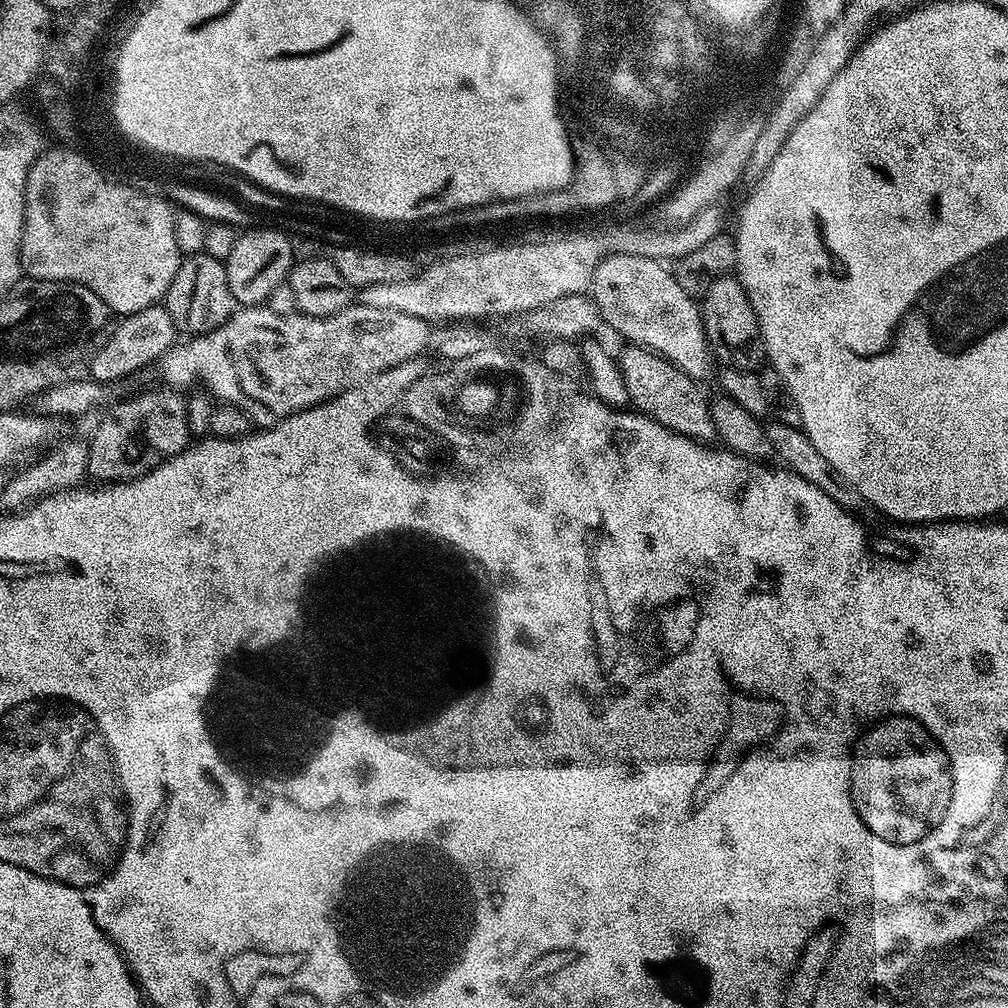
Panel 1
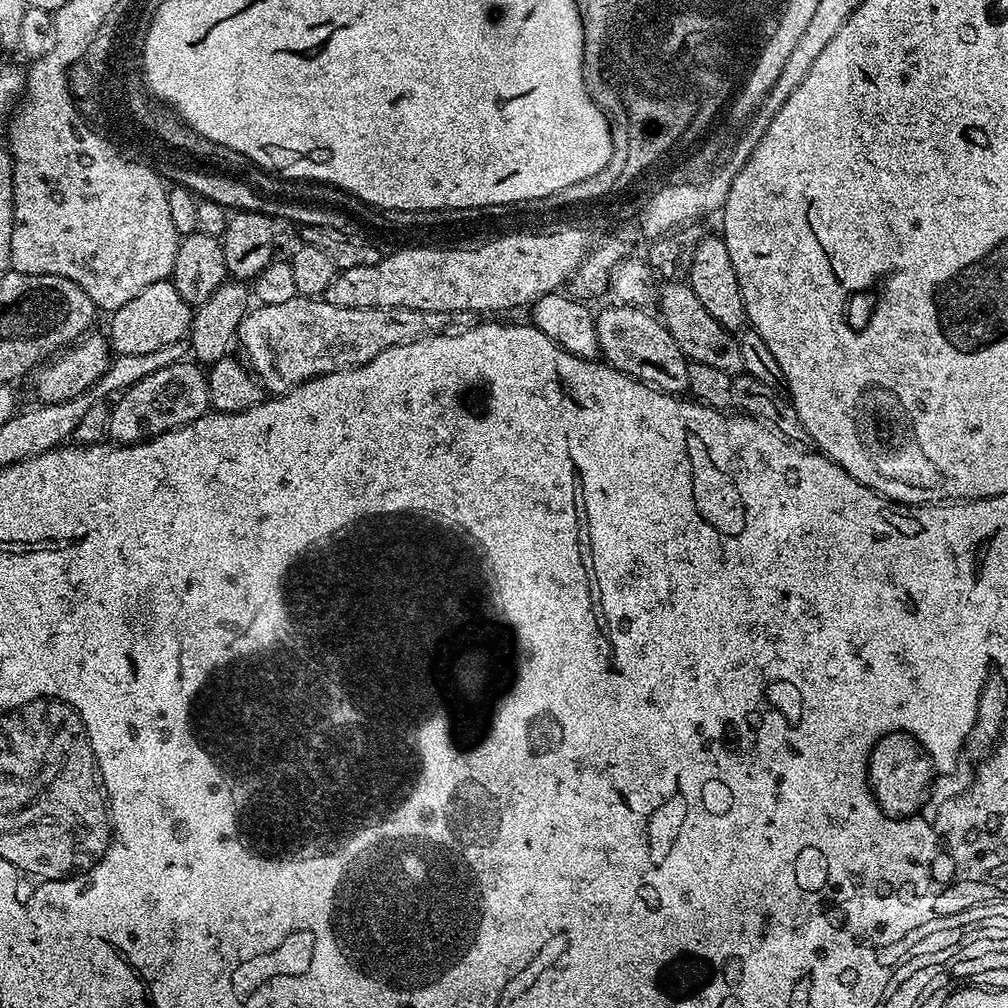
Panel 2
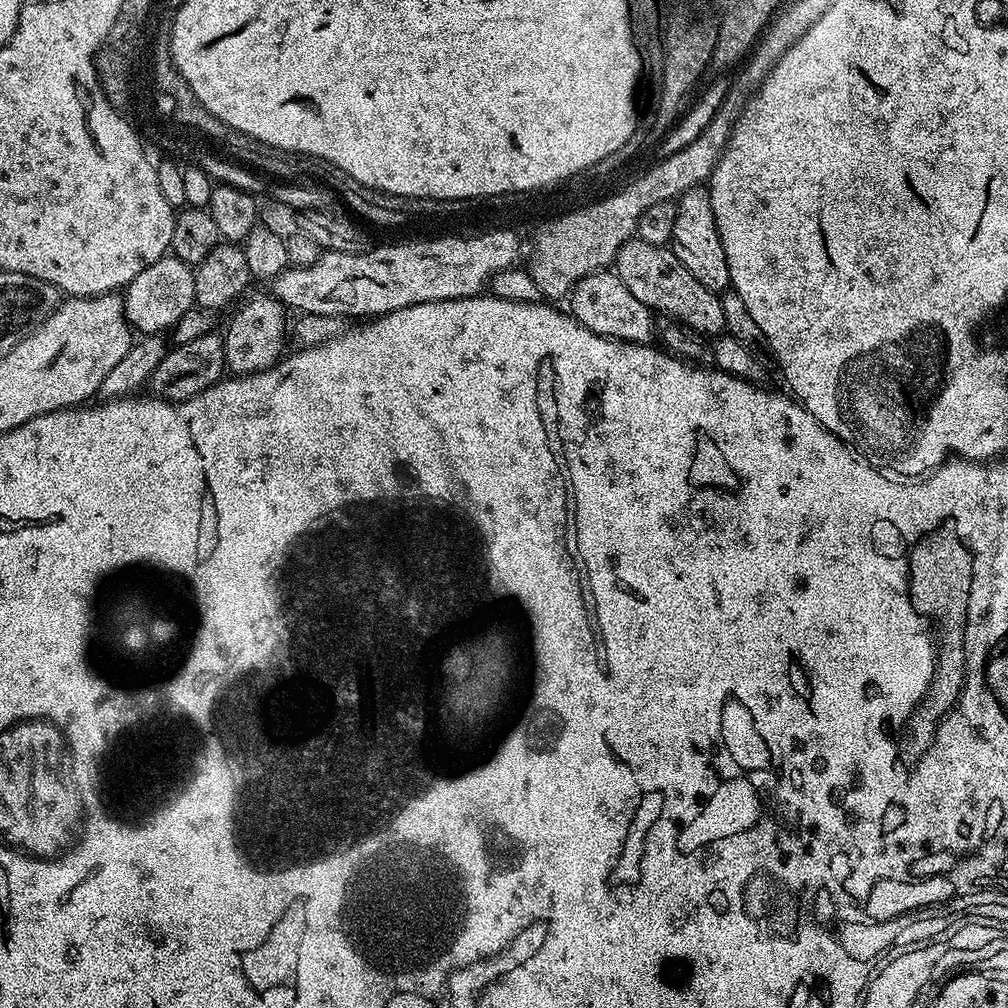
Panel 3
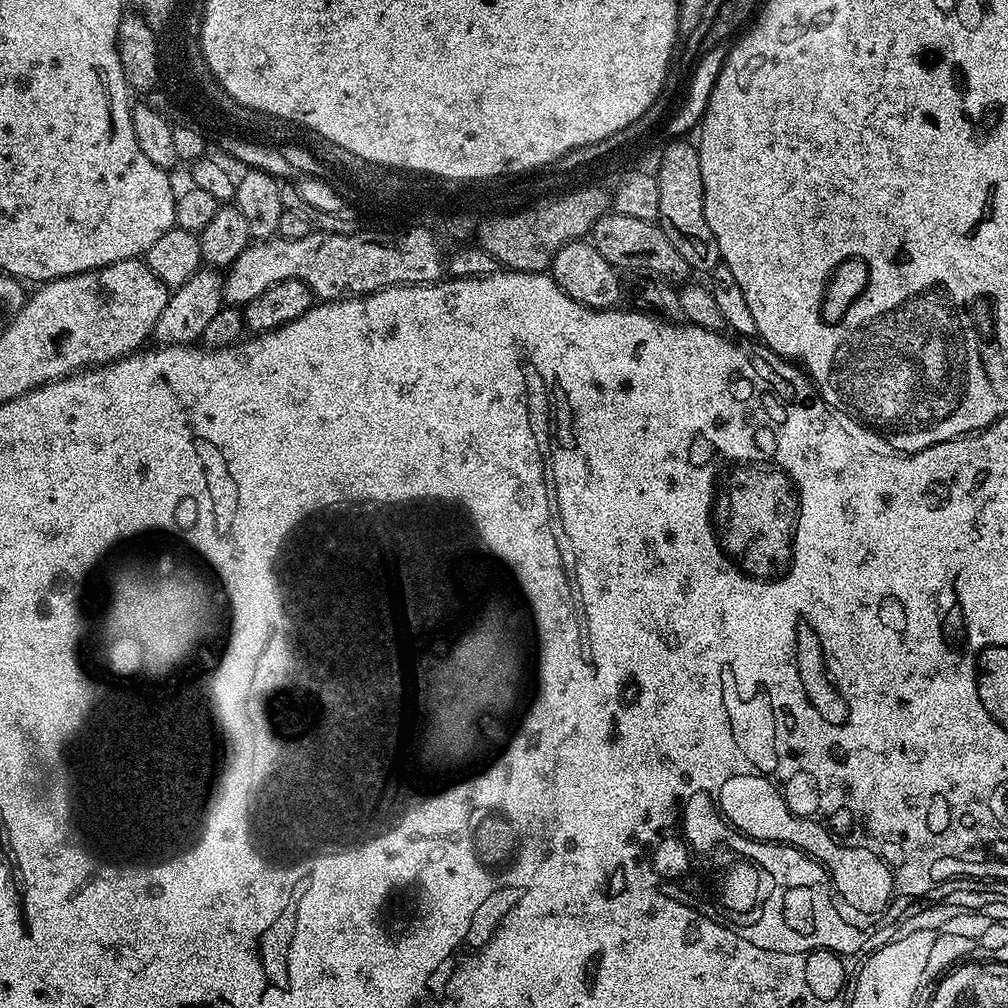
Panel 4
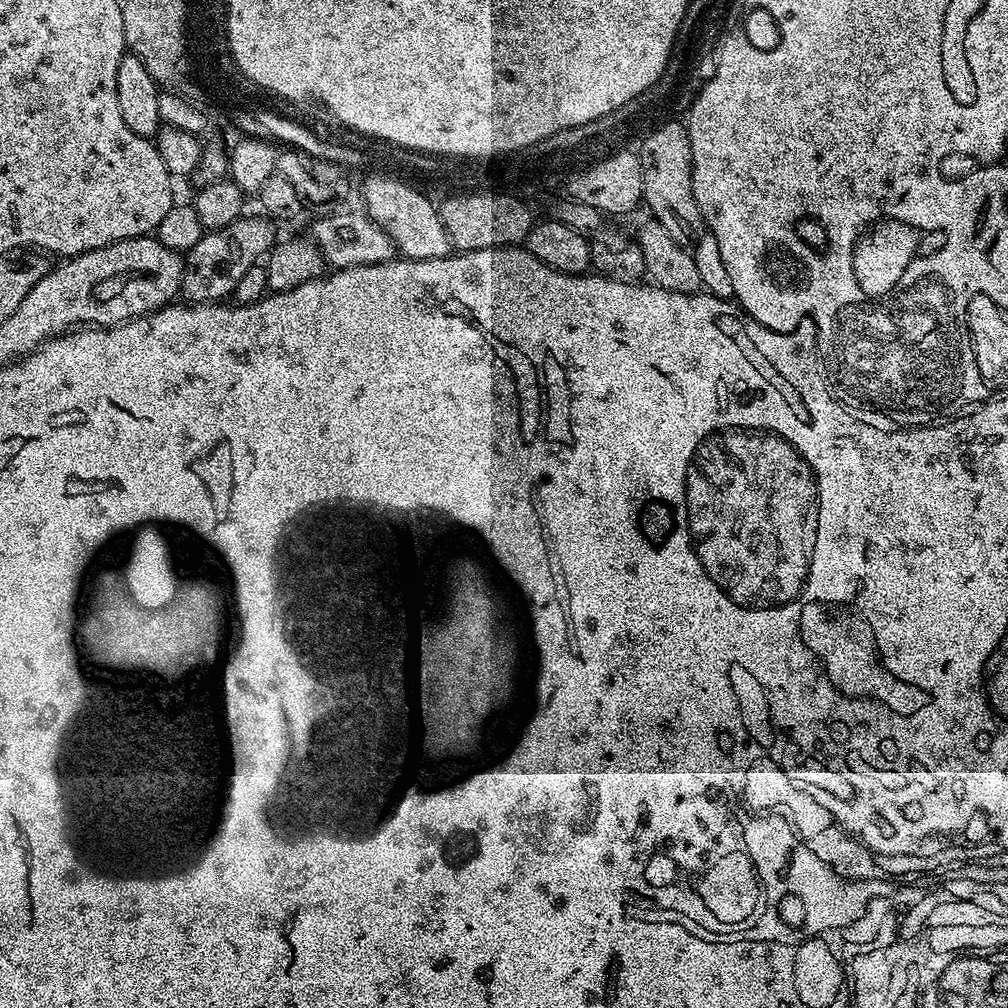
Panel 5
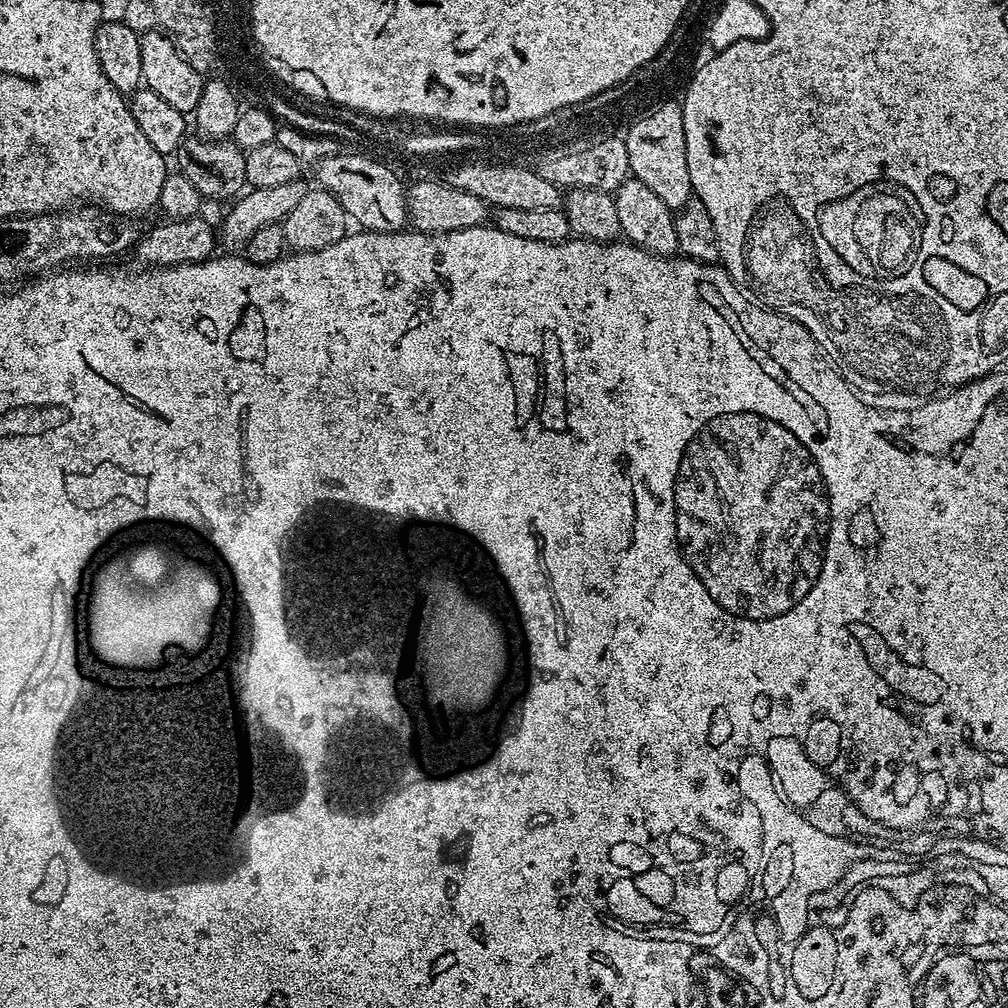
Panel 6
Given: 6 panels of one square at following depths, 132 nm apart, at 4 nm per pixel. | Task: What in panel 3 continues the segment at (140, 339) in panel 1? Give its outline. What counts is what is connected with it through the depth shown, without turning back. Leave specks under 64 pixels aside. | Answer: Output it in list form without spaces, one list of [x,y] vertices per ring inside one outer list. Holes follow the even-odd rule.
[[[165,254],[158,258],[158,262],[146,266],[146,270],[135,276],[122,292],[124,313],[129,325],[140,334],[167,333],[176,325],[178,318],[182,318],[182,314],[196,304],[195,277],[193,265],[173,254]]]

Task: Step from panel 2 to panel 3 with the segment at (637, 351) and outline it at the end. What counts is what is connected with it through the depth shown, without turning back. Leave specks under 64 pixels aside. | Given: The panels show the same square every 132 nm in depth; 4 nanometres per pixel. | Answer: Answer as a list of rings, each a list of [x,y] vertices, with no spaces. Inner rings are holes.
[[[601,270],[582,278],[571,291],[571,300],[571,315],[594,334],[608,336],[612,340],[625,340],[627,344],[648,344],[652,334],[654,336],[652,309],[638,302],[638,298],[634,298],[630,290],[626,290],[626,286],[615,271]]]

